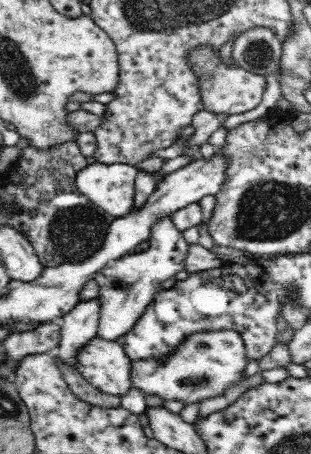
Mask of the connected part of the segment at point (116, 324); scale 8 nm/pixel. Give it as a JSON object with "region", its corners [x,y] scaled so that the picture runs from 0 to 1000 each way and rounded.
{"region":[[[550,471],[511,476],[492,489],[476,529],[473,553],[370,570],[338,593],[302,604],[299,615],[322,630],[315,654],[328,678],[312,742],[373,751],[389,738],[408,736],[453,694],[479,694],[495,650],[518,641],[514,623],[592,595],[585,575],[605,555],[608,535],[556,489]]]}

